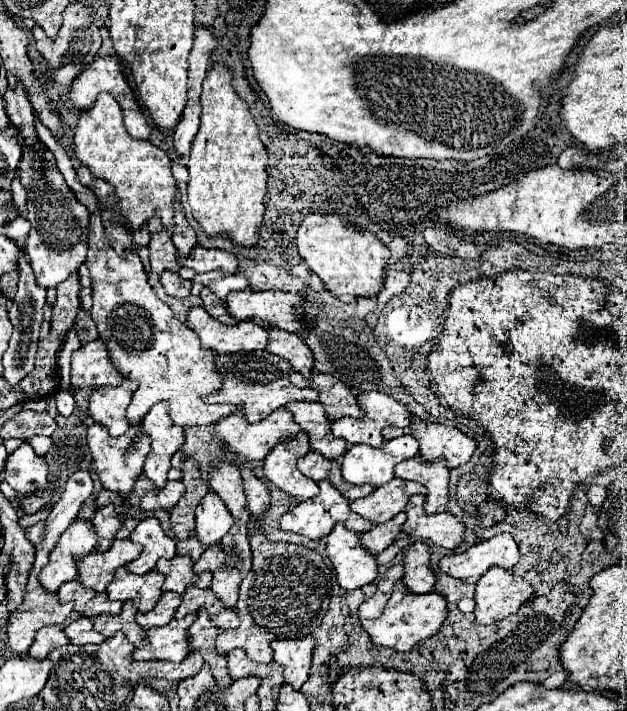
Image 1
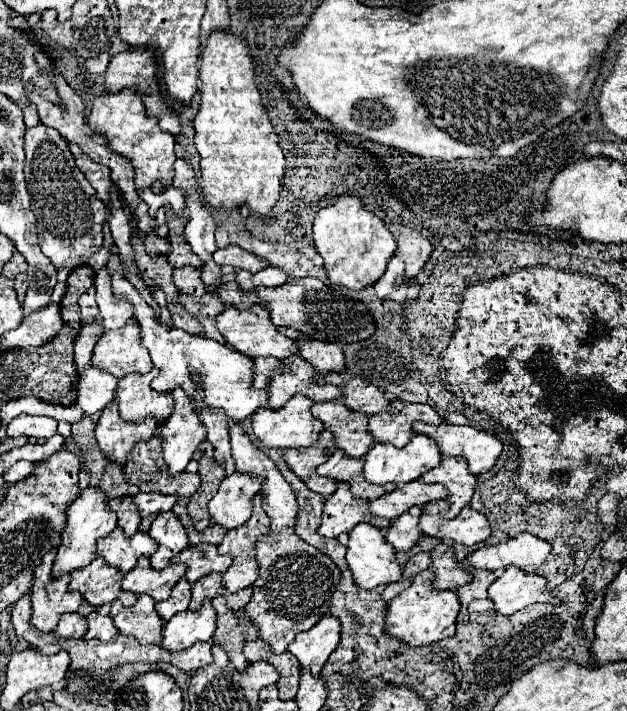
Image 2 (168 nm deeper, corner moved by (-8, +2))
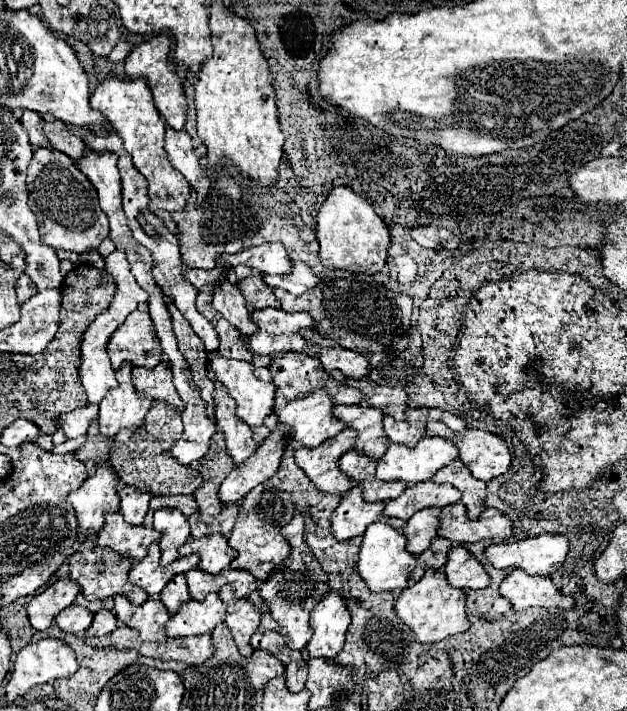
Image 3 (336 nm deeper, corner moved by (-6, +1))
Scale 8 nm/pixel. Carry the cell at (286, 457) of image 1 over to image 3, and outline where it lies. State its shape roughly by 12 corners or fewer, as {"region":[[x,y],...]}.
{"region":[[346,427],[316,449],[294,451],[318,491],[342,495],[354,485],[336,465],[354,445]]}

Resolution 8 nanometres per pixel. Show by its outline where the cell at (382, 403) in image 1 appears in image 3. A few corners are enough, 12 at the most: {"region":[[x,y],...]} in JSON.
{"region":[[406,409],[404,421],[384,417],[392,443],[414,447],[428,421],[452,431],[466,429],[462,417],[442,409]]}

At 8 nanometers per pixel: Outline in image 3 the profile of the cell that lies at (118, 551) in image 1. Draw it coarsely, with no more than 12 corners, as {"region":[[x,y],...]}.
{"region":[[120,513],[106,515],[96,543],[138,563],[154,529],[126,523]]}

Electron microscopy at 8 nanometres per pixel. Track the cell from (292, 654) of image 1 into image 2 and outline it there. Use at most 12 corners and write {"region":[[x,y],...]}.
{"region":[[326,614],[288,646],[320,674],[340,642],[340,620]]}

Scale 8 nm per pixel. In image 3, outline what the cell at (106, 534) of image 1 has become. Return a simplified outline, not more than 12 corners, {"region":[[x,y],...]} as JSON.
{"region":[[120,489],[120,513],[130,525],[142,525],[152,495]]}

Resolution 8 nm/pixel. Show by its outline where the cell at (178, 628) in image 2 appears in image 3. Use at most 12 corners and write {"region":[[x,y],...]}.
{"region":[[218,593],[190,599],[170,617],[166,637],[212,633],[224,621]]}

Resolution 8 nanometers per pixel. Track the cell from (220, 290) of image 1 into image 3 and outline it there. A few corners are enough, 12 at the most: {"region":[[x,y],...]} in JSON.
{"region":[[296,263],[288,275],[262,275],[270,287],[298,295],[314,287],[316,277],[308,265]]}

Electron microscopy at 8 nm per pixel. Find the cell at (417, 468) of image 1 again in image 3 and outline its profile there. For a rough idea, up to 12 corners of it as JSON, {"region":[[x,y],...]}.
{"region":[[460,459],[442,467],[434,483],[450,483],[462,495],[470,519],[482,513],[486,483]]}

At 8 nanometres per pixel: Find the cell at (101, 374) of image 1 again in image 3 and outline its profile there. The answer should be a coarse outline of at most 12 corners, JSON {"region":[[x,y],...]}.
{"region":[[146,303],[114,331],[106,351],[150,369],[164,361]]}

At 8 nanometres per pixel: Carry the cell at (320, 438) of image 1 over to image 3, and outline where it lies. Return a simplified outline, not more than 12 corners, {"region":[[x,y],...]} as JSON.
{"region":[[334,405],[334,419],[358,431],[354,449],[382,457],[384,413],[366,405]]}

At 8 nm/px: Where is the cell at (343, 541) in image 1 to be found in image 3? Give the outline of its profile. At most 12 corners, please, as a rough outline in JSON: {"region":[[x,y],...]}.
{"region":[[382,523],[362,535],[358,575],[370,591],[404,589],[416,559]]}

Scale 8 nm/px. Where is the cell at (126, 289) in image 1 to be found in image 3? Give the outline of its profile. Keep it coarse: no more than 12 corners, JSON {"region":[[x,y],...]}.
{"region":[[210,353],[208,371],[236,401],[236,417],[262,425],[272,413],[268,367]]}

